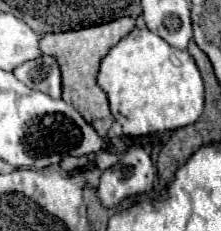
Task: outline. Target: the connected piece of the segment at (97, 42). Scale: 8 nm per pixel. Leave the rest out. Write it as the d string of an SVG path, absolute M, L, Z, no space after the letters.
M117 18L117 20L111 20L107 24L97 24L97 26L89 26L89 28L81 28L81 30L45 34L39 40L41 52L53 56L57 60L57 64L61 66L61 90L63 90L61 98L67 104L71 104L99 132L99 136L107 136L107 132L113 124L113 116L109 112L107 96L97 86L97 80L95 80L97 72L99 72L99 62L133 28L135 28L133 18Z

